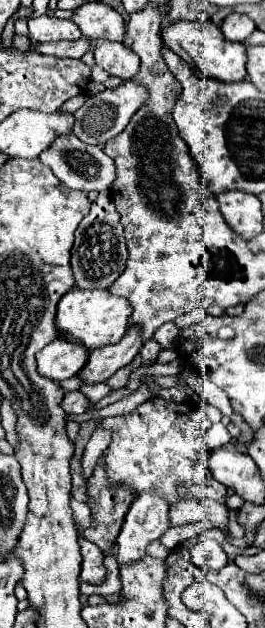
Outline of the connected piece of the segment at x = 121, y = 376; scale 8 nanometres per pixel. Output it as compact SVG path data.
M126 366L126 368L118 370L114 376L110 376L110 378L106 380L106 384L108 384L112 390L124 388L124 386L126 386L126 382L128 382L128 378L130 378L130 374L132 374L132 368L130 368L130 366Z

